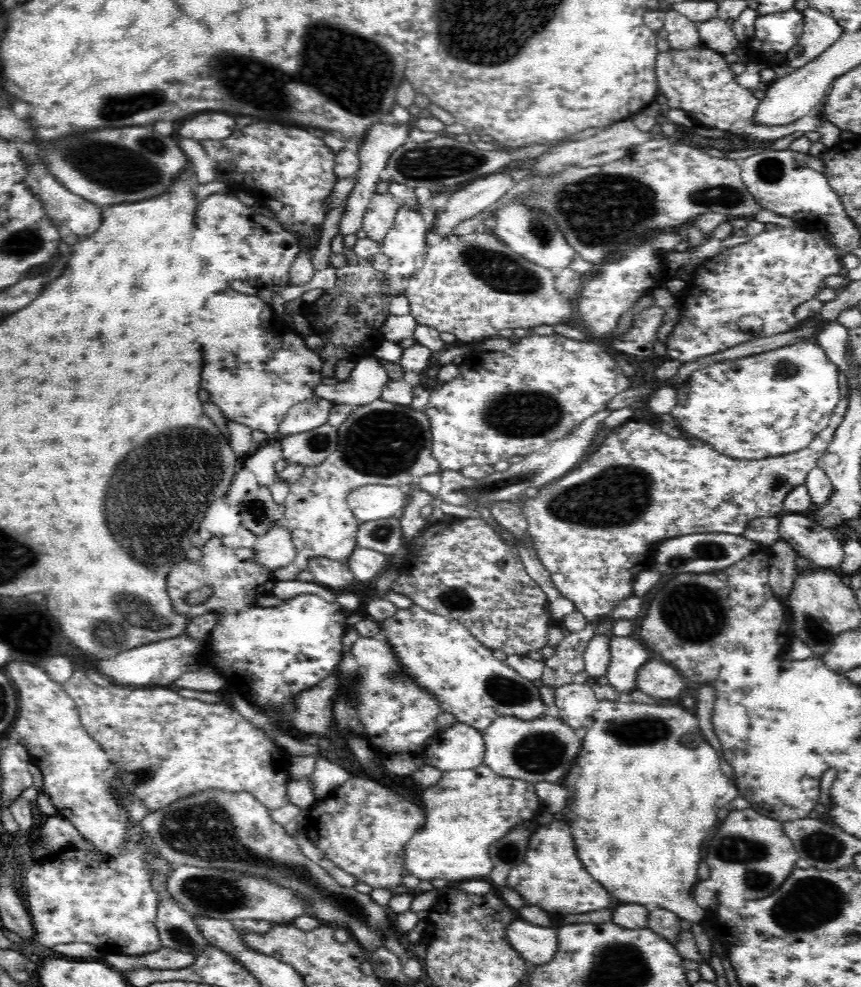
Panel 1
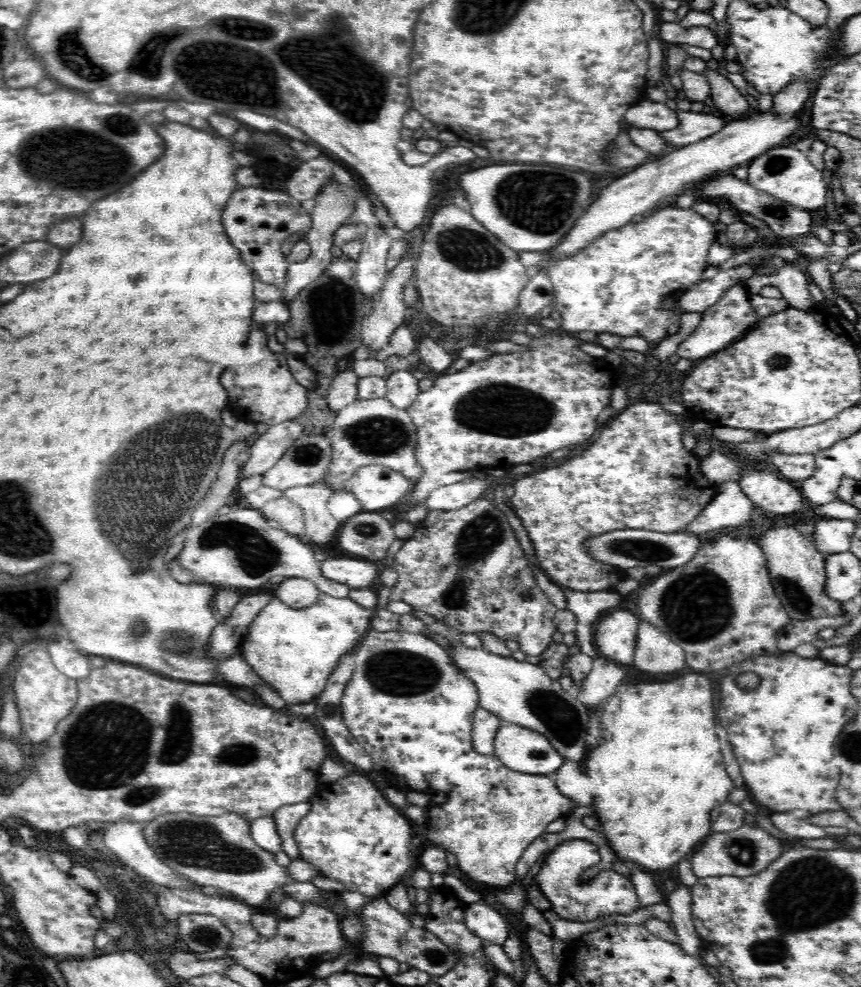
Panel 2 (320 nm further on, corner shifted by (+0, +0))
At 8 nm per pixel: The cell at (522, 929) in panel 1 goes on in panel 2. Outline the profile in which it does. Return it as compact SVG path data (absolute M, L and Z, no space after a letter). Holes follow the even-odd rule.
M484 903L465 905L463 910L467 929L491 944L502 945L509 932L514 931L506 916L503 918L499 911Z

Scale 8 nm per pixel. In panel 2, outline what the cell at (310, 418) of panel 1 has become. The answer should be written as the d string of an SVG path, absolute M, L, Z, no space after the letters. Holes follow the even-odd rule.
M288 420L274 424L264 434L255 436L246 449L249 457L242 465L242 474L245 477L263 475L303 432L304 428L299 422Z

